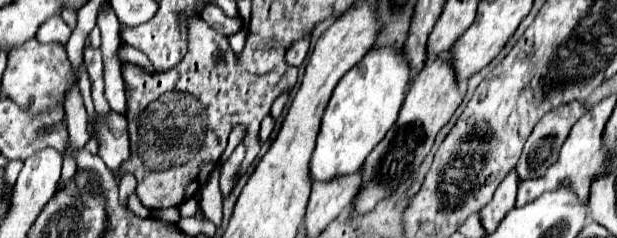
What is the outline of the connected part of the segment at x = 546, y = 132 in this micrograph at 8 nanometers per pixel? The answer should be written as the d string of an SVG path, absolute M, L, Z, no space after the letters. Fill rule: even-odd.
M578 100L568 102L556 110L550 110L536 124L516 166L520 180L542 176L546 168L556 162L556 156L560 154L560 146L564 144L572 126L586 110L588 106Z

